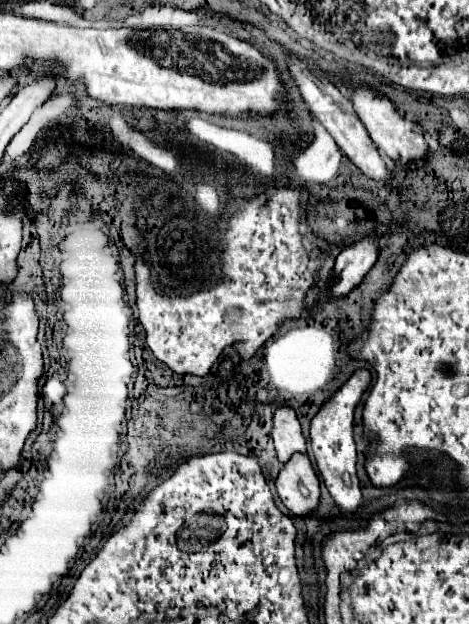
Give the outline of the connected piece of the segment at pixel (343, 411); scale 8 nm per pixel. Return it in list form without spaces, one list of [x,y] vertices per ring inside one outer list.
[[[355,371],[355,375],[333,395],[331,401],[327,401],[321,411],[313,417],[311,421],[311,447],[313,455],[317,461],[317,469],[323,477],[323,483],[327,491],[331,493],[333,501],[339,505],[339,509],[347,513],[355,513],[361,505],[361,489],[359,489],[359,479],[355,473],[355,463],[357,463],[357,451],[355,451],[355,441],[353,441],[353,409],[357,401],[361,399],[363,391],[367,389],[371,381],[369,371]]]

